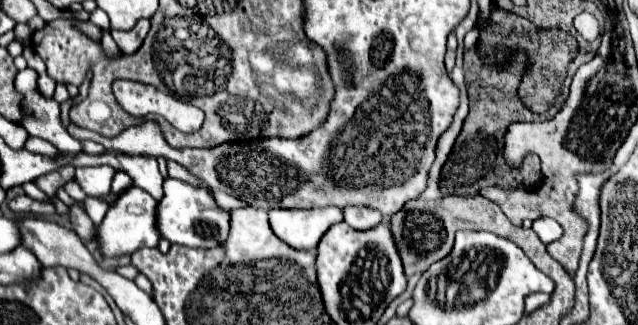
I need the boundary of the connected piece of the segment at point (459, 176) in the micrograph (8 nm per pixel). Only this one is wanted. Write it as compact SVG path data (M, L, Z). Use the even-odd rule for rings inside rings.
M510 64L504 70L482 66L482 70L470 78L470 88L468 88L470 112L466 116L462 132L456 138L450 158L446 160L446 166L442 168L440 190L444 196L476 196L480 194L482 188L488 186L496 186L502 190L514 190L514 188L532 190L534 186L538 186L538 182L542 182L542 170L536 156L528 156L518 170L508 168L502 156L502 136L506 128L512 122L538 120L538 116L532 114L516 94L520 78L522 78L520 64Z

